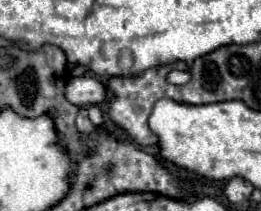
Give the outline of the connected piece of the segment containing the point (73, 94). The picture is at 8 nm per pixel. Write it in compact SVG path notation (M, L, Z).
M82 75L82 77L72 77L68 81L64 95L74 105L96 105L96 103L100 103L104 99L106 89L96 77Z

